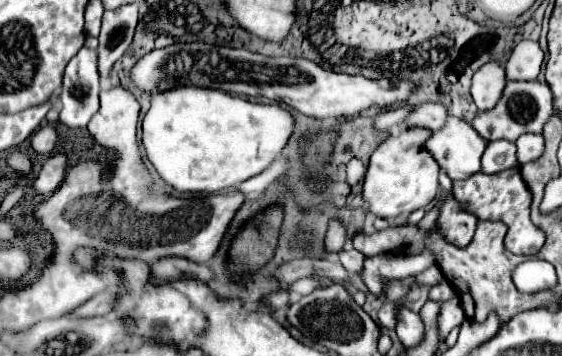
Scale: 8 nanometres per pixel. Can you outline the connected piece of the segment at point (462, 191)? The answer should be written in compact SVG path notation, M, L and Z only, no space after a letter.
M518 167L506 169L502 173L494 173L494 175L476 173L474 177L468 177L464 181L454 181L452 193L454 193L454 199L458 201L460 209L472 213L476 219L506 223L512 253L536 255L542 249L544 233L540 229L536 229L530 221L530 191L526 189Z

